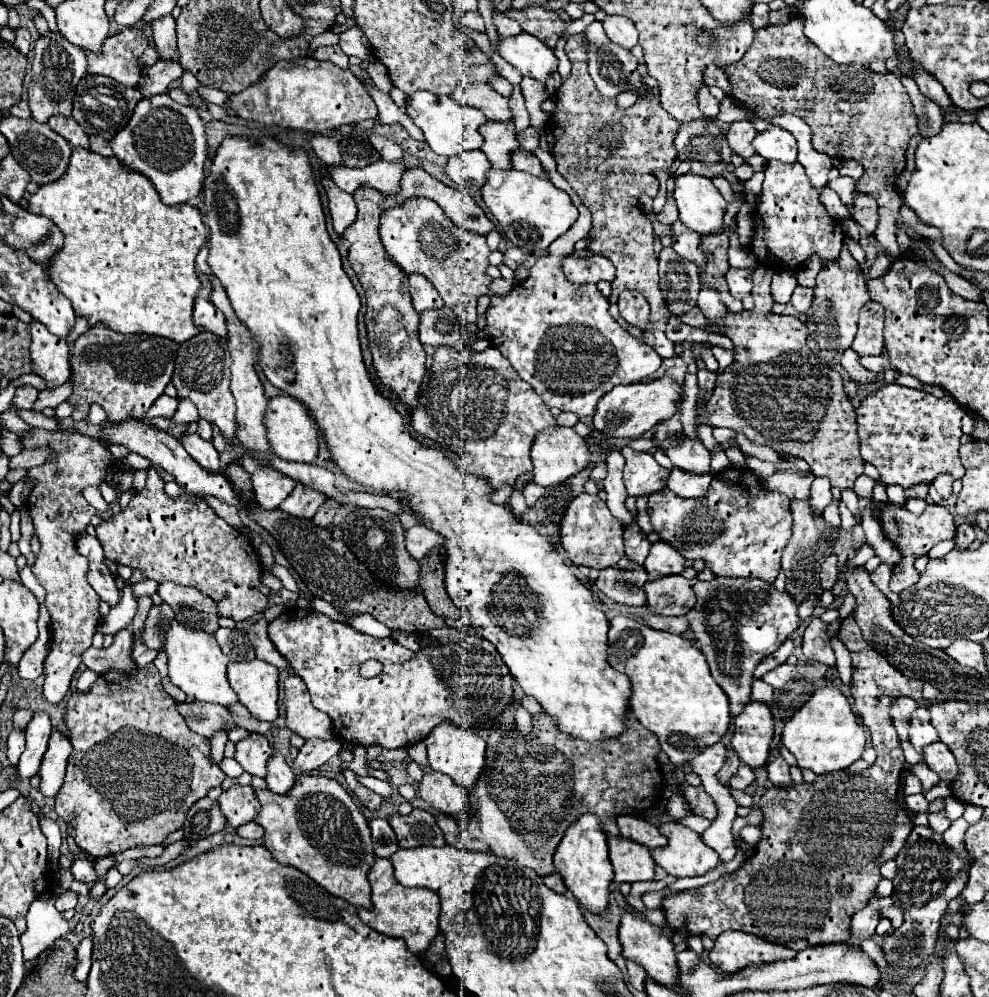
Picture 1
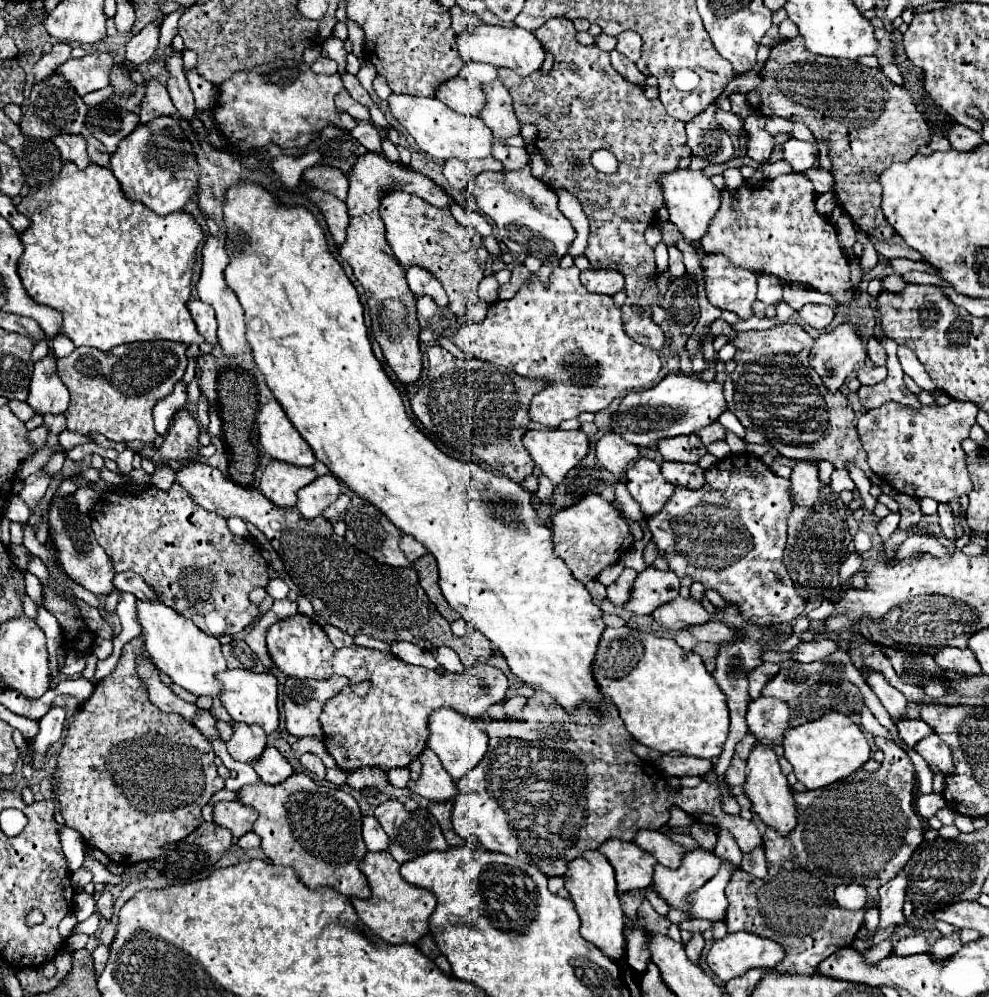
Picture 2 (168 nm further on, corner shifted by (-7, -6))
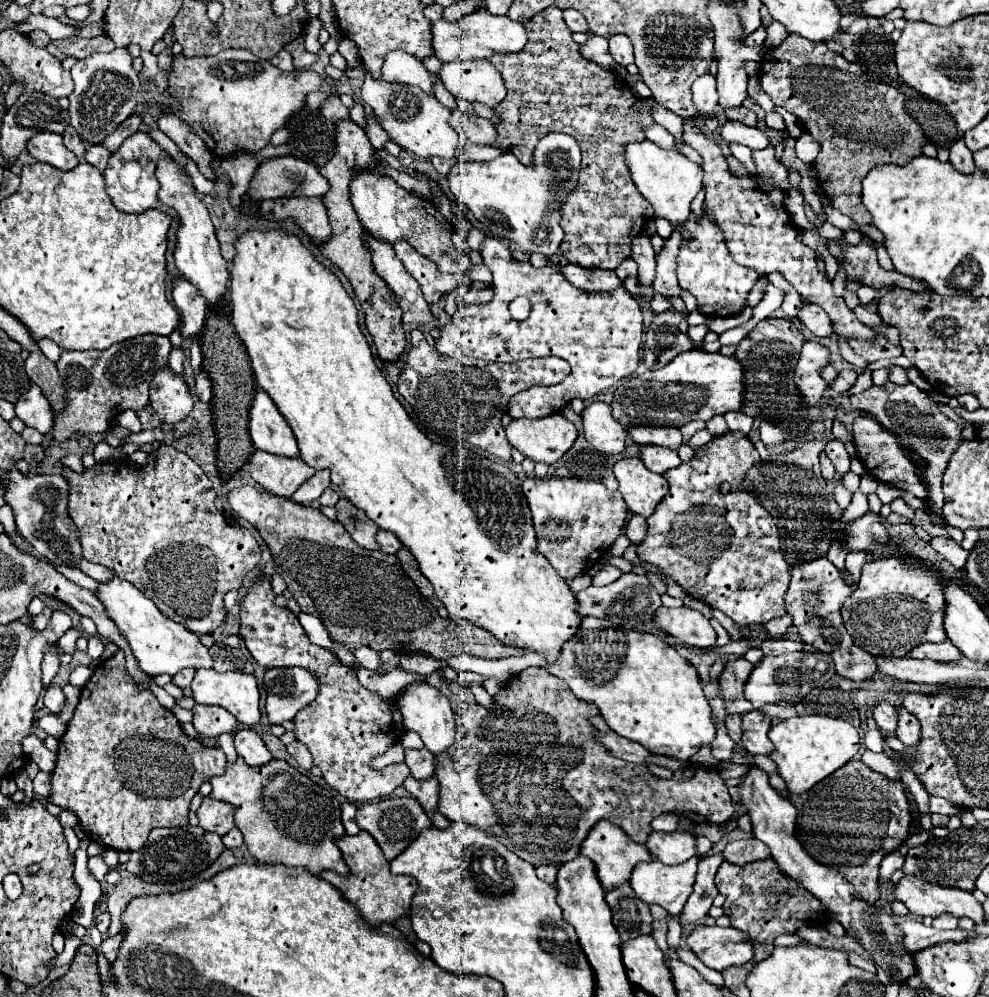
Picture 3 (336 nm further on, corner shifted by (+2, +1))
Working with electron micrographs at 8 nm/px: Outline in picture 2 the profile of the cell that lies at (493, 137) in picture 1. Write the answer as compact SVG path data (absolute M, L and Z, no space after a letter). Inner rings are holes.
M500 78L482 84L482 88L486 88L486 108L482 108L480 118L492 130L494 140L504 142L504 138L520 134L520 124L512 110L512 98Z

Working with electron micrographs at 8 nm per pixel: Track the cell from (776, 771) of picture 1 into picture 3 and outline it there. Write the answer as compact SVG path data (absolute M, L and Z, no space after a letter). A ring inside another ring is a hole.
M749 711L743 717L743 739L741 745L751 753L751 755L771 755L773 753L773 743L769 741L767 733L771 727L769 717L761 717L757 711Z

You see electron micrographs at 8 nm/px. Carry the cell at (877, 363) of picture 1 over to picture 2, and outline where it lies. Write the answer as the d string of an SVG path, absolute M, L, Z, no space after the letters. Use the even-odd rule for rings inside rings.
M862 366L856 374L860 386L874 386L878 384L880 380L884 380L888 376L888 370L886 366L876 366L876 368L870 368L870 366Z

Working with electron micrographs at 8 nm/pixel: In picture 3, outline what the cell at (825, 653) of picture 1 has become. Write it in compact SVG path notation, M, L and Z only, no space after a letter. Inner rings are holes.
M779 639L779 641L761 641L759 649L765 655L785 655L793 651L801 651L803 643L801 641L791 641L791 639Z

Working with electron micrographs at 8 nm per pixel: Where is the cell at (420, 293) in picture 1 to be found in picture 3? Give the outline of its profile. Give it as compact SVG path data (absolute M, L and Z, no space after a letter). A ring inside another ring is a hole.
M397 241L395 253L407 273L411 273L417 283L421 285L423 297L429 305L437 303L443 293L453 291L461 283L461 275L443 275L437 271L437 267L427 261L423 255L417 255L417 251L407 241Z

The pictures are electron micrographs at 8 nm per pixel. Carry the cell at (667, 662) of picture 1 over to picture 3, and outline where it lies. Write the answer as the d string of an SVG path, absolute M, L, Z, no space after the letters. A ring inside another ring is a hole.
M585 617L577 635L565 645L559 661L547 665L537 653L525 653L507 659L481 659L463 653L449 661L457 671L473 671L485 677L507 679L525 667L547 667L549 673L565 679L571 691L599 707L601 717L621 737L641 743L655 755L689 759L703 745L715 739L715 723L709 699L703 693L695 667L677 653L673 645L647 631L613 629L605 619Z

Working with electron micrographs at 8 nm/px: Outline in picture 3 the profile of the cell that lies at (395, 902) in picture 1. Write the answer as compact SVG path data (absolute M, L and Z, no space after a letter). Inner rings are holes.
M361 831L359 835L353 835L353 837L345 835L345 837L337 839L337 847L341 849L345 863L351 869L349 877L341 877L339 873L333 873L333 871L325 871L325 873L321 873L321 877L325 881L329 881L335 889L339 889L341 895L345 897L345 901L355 905L359 915L369 925L379 927L383 923L395 923L397 919L401 919L409 913L411 897L417 891L417 881L409 875L393 875L389 871L389 861L385 859L385 855L381 853L381 847L377 845L377 841L373 841L373 837L369 833Z

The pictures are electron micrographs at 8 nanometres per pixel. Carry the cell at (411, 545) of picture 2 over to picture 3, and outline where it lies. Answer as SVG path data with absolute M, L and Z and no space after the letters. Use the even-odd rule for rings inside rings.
M379 531L377 543L381 545L381 551L385 551L385 553L397 553L403 547L401 541L397 539L397 535L393 535L391 531Z

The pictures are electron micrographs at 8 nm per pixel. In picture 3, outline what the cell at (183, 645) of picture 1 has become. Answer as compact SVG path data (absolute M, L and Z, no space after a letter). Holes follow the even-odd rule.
M113 579L109 583L99 583L97 597L101 603L105 603L105 609L113 621L117 621L121 633L129 641L133 655L137 657L141 669L149 673L151 677L167 673L167 675L177 675L185 667L213 667L213 659L209 655L209 649L201 643L199 635L191 633L177 621L171 621L165 617L153 601L149 601L135 585L123 579Z

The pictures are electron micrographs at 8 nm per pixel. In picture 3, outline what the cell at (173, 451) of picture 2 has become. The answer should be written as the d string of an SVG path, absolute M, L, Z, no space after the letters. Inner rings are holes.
M169 367L161 369L161 373L157 373L153 379L149 401L159 419L171 427L181 423L193 409L193 399L189 395L187 383L181 375L171 373Z

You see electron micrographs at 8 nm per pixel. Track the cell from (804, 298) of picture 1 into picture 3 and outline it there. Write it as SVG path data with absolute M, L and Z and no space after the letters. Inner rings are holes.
M807 303L805 307L801 307L797 319L817 337L827 337L833 333L833 327L831 327L827 313L815 303Z

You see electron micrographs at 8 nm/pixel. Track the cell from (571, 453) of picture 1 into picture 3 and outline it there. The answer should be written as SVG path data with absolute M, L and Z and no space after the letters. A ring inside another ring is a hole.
M561 413L545 419L515 419L507 429L509 443L525 457L553 465L577 439L577 429Z

